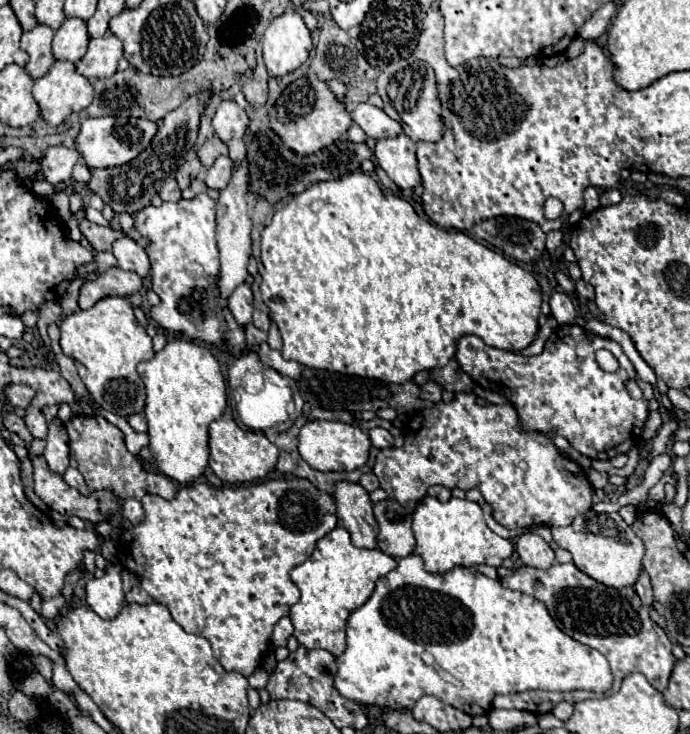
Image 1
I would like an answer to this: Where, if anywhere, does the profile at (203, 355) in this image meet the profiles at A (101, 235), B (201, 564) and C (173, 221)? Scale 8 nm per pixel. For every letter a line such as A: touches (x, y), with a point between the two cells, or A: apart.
A: apart
B: touches (191, 483)
C: touches (194, 341)

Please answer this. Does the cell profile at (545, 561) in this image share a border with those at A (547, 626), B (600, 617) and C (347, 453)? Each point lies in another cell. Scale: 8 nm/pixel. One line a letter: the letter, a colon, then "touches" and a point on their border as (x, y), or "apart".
A: apart
B: touches (537, 568)
C: apart

